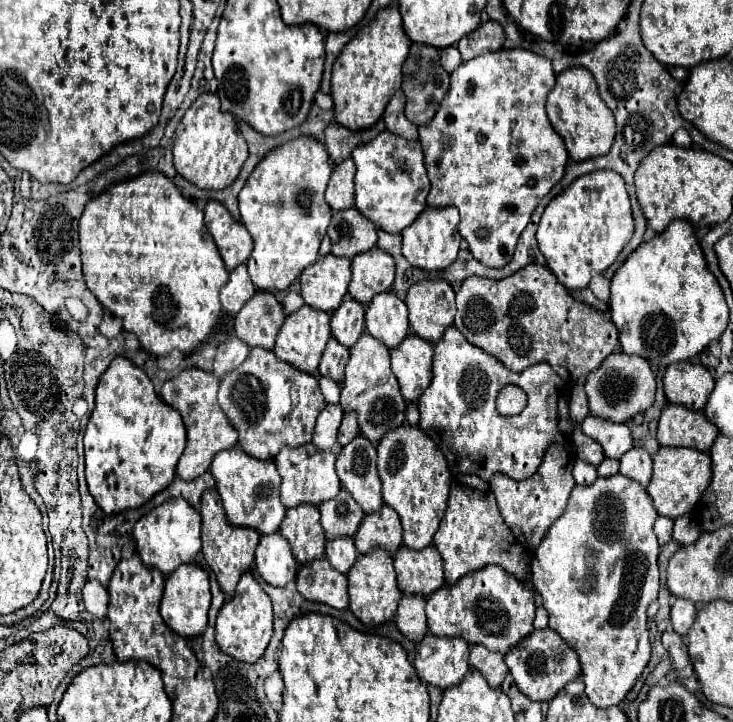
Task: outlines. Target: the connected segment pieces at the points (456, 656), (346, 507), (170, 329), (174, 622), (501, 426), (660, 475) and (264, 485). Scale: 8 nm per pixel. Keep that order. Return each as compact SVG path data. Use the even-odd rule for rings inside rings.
M426 633L418 643L418 653L414 657L414 669L424 683L432 683L440 689L448 689L462 681L468 667L470 645L460 637L438 637ZM424 647L432 649L432 655L422 655Z
M342 489L332 501L320 503L318 509L322 515L322 529L326 533L326 539L344 535L352 537L364 517L364 511L346 489Z
M146 171L146 173L136 175L136 177L128 177L120 183L110 185L106 191L102 191L100 195L96 195L94 199L88 201L88 205L80 217L80 251L82 251L82 267L84 267L84 277L86 277L88 289L96 295L96 299L112 315L120 317L124 321L124 329L134 333L138 337L140 345L154 355L168 355L174 349L178 349L182 353L192 353L196 349L196 345L208 337L208 333L212 331L212 327L220 315L218 293L220 293L222 285L228 281L228 269L226 269L224 261L220 259L220 253L218 253L212 237L204 237L204 233L206 233L204 213L196 207L194 201L186 199L180 193L180 189L168 177L164 177L164 173L160 173L160 171Z
M184 563L180 565L172 575L166 577L166 589L160 603L160 615L164 623L180 633L182 637L196 637L204 633L204 625L208 621L208 609L210 609L210 575L206 569L202 569L196 563Z
M450 325L444 331L444 335L436 341L434 349L436 349L434 369L432 369L434 377L432 377L430 387L422 393L422 397L418 401L418 409L420 409L418 425L420 425L420 429L424 429L424 433L428 433L428 437L432 437L432 441L436 441L436 445L444 453L452 473L472 473L484 481L488 481L494 473L504 473L504 475L520 481L520 479L528 479L536 473L550 443L560 441L564 447L570 445L572 429L566 419L568 417L568 401L564 401L568 385L556 375L556 371L548 363L536 363L520 373L514 373L514 371L506 369L498 357L492 357L484 349L478 349L476 345L468 343L466 337L454 325ZM508 383L522 387L528 395L526 411L522 411L518 417L502 417L494 405L498 391Z
M660 447L654 455L654 475L648 485L648 495L654 501L654 507L660 515L676 519L692 511L692 507L700 501L702 493L712 481L712 461L708 453L700 453L688 447Z
M236 445L234 449L220 451L214 457L214 461L210 465L210 473L216 479L216 489L222 497L222 505L224 505L228 521L232 521L232 525L252 527L260 533L274 533L280 529L286 509L278 497L280 475L276 471L274 461L256 459L256 457L244 453L244 449L240 445Z

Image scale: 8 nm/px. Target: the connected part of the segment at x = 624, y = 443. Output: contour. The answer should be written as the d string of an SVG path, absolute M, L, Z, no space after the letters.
M588 415L582 421L580 429L592 439L600 439L604 455L610 459L620 459L626 451L630 451L634 447L630 429L626 425L612 425L612 423L606 423L606 421L600 421L600 419Z

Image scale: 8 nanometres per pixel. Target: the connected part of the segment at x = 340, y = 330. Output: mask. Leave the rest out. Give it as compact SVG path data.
M346 295L340 307L332 313L332 335L346 347L354 347L364 333L364 305Z

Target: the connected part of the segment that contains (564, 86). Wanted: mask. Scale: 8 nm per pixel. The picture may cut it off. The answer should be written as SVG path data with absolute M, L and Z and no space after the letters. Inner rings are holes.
M570 67L556 77L554 89L546 99L546 113L556 129L556 133L564 139L568 155L574 161L586 161L592 157L600 157L608 153L616 135L616 123L612 111L604 105L598 95L598 85L592 73L584 67Z

